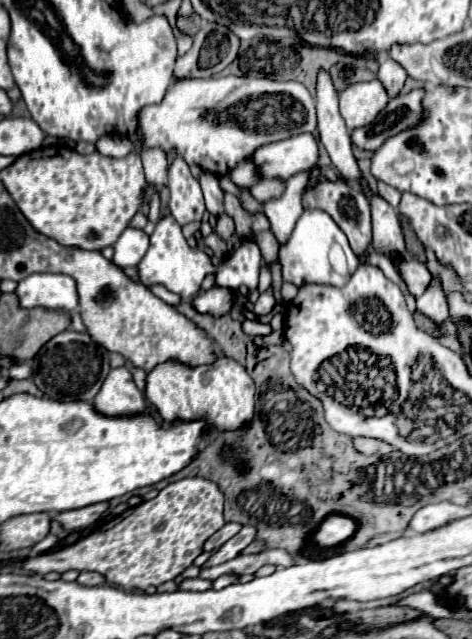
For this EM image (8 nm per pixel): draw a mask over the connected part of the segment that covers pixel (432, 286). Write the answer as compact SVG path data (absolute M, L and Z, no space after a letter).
M435 275L433 281L429 283L427 291L417 299L417 309L429 317L435 323L443 323L445 319L449 319L449 307L447 307L447 299L443 293L443 285L441 279Z

